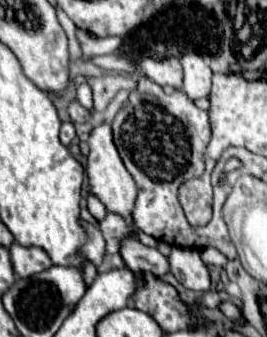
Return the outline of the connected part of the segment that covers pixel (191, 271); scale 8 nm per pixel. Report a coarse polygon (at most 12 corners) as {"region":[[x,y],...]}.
{"region":[[172,247],[170,273],[184,287],[206,291],[210,275],[198,249]]}

